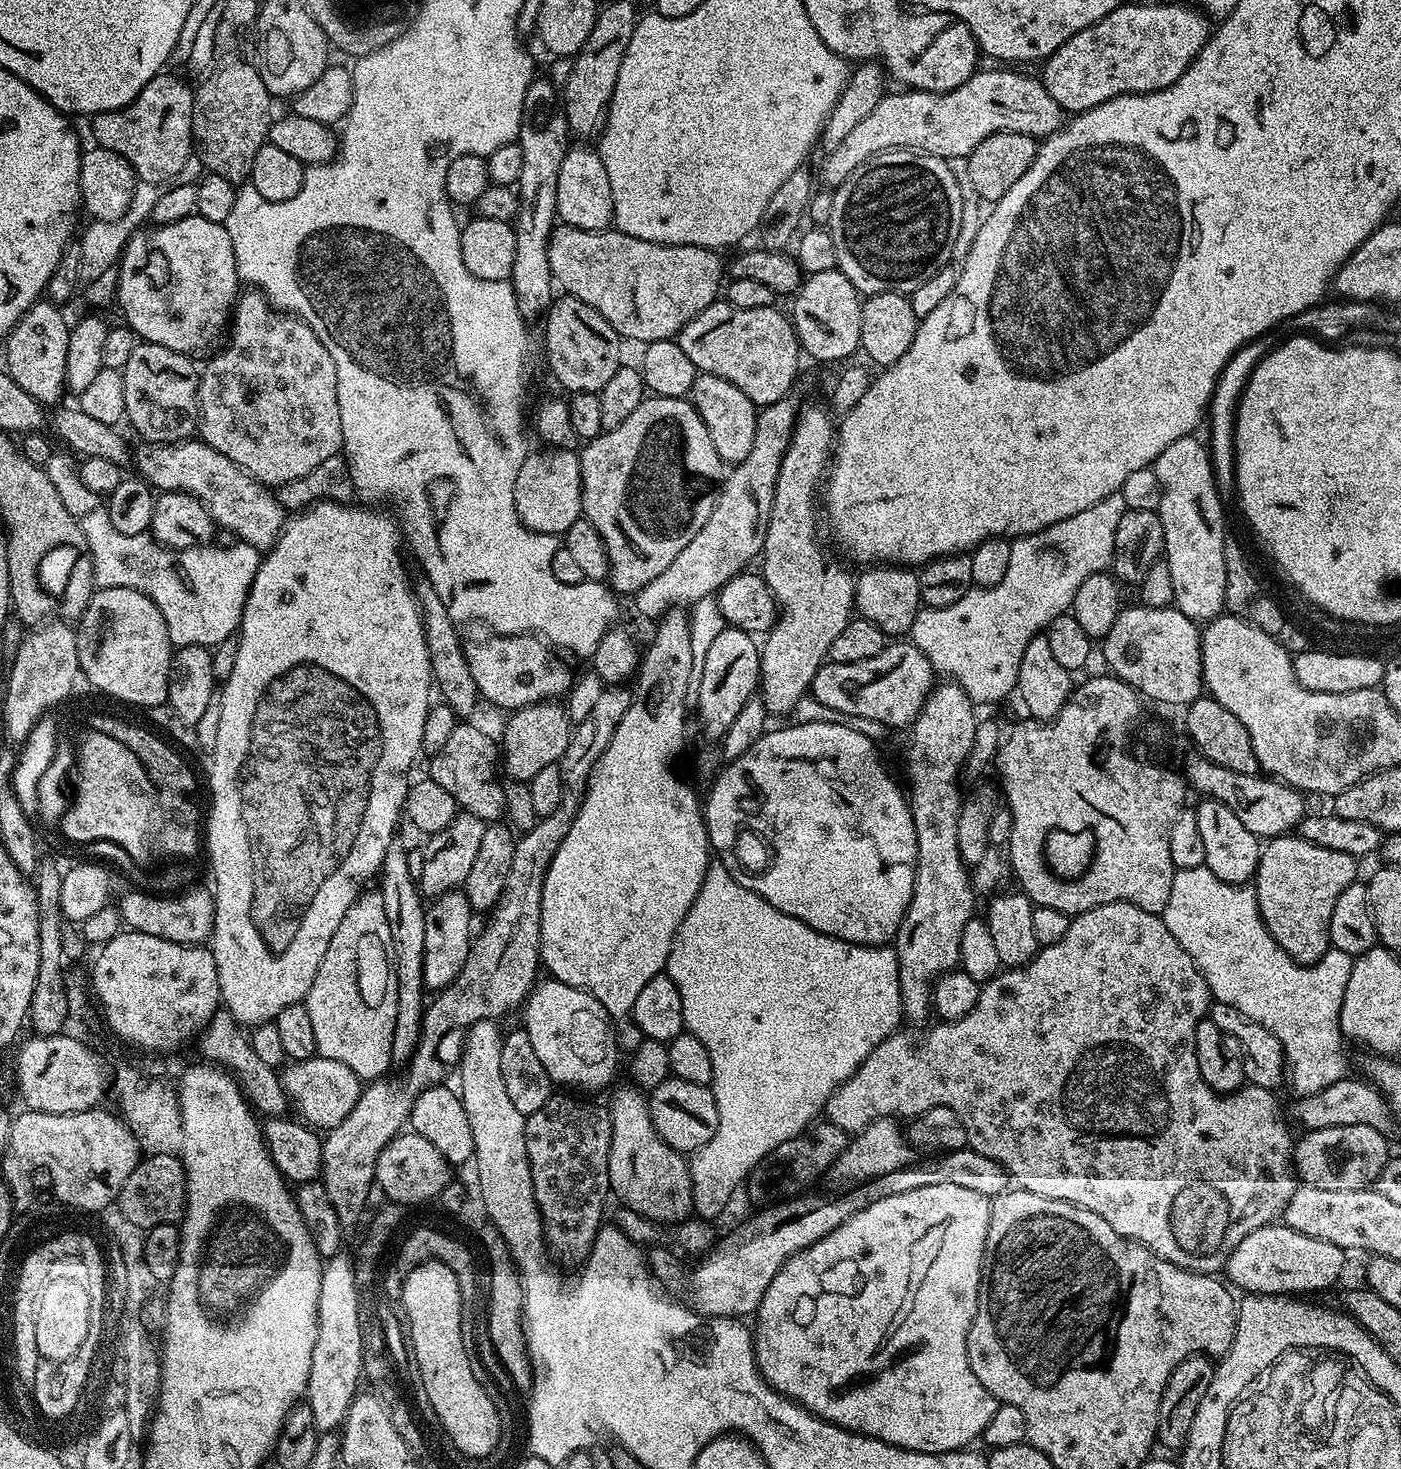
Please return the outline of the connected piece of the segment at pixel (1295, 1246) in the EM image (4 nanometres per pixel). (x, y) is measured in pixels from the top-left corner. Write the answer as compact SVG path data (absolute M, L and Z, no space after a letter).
M1283 1223L1258 1226L1253 1232L1243 1233L1241 1240L1226 1256L1227 1279L1237 1284L1244 1294L1261 1296L1288 1296L1289 1294L1308 1294L1328 1288L1340 1276L1344 1268L1345 1249L1318 1238L1306 1238L1284 1227Z

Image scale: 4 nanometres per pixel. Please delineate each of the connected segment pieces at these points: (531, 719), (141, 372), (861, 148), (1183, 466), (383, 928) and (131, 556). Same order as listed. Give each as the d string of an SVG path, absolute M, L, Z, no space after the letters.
M541 702L525 708L517 708L511 713L508 725L504 728L502 740L503 775L510 780L529 781L534 774L546 770L546 766L559 762L568 745L570 721L567 711L556 702Z
M147 342L137 343L134 354L130 354L130 362L122 369L124 373L124 385L126 386L126 410L124 411L127 423L132 423L132 428L141 436L142 439L148 440L149 445L174 445L187 441L189 437L197 431L198 428L198 368L195 368L193 361L189 357L178 354L174 350L166 350L166 346L149 344Z
M977 70L972 77L953 92L921 92L919 90L900 90L897 96L885 94L882 102L838 142L838 146L823 158L820 176L828 186L839 186L854 170L880 152L893 150L919 150L929 156L947 158L949 156L969 156L987 136L993 132L1021 132L1033 138L1047 138L1062 126L1062 110L1054 98L1045 90L1043 83L1032 76L1019 76L1016 72L983 72Z
M1190 435L1170 442L1154 467L1160 479L1158 511L1164 531L1163 555L1174 582L1174 607L1192 620L1211 622L1225 611L1224 504L1216 489L1209 449L1196 439Z
M365 890L350 906L350 910L346 910L342 922L338 922L338 930L334 930L334 938L330 938L326 954L322 954L322 966L318 966L318 974L314 974L314 982L306 997L317 1053L328 1060L340 1060L350 1066L361 1081L379 1081L383 1077L380 1075L389 1070L392 1063L391 1036L395 1003L398 1002L395 986L390 925L383 909L382 894L378 890Z
M104 506L81 515L79 522L88 543L87 555L92 555L95 587L137 588L150 597L158 606L176 648L202 646L211 649L239 629L244 619L248 589L252 587L262 559L254 546L233 542L229 548L168 548L151 531L122 534L114 530Z

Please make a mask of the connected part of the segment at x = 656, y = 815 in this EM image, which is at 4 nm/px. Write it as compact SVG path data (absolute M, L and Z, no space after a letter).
M673 606L659 617L660 625L652 636L652 641L642 652L642 659L635 677L632 701L622 714L622 722L618 722L618 730L614 730L614 738L610 738L610 746L598 758L594 770L588 779L588 793L584 795L582 806L570 826L570 834L558 846L558 854L550 862L550 870L546 874L546 882L542 886L542 918L540 919L540 958L543 967L549 968L551 975L562 983L580 988L589 992L600 1003L601 1009L606 1013L607 1019L613 1025L618 1026L623 1020L627 1021L632 1015L634 998L638 998L639 992L646 987L650 978L661 975L665 971L672 939L676 936L678 926L682 918L686 916L710 863L710 845L708 842L708 830L702 815L702 804L695 791L686 783L683 784L672 773L672 759L676 751L684 744L684 699L690 696L690 685L694 680L694 664L692 668L692 624L683 607Z

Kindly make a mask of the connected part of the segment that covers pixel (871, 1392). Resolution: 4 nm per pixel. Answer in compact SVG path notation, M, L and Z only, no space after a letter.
M922 1186L918 1190L906 1190L906 1194L894 1194L890 1198L867 1204L862 1210L846 1218L840 1226L830 1230L821 1240L795 1252L774 1274L754 1313L756 1328L754 1324L752 1351L756 1355L756 1369L768 1387L781 1392L787 1400L800 1405L812 1415L819 1416L821 1420L837 1424L847 1432L858 1432L895 1448L903 1448L906 1452L959 1452L967 1449L971 1440L979 1441L986 1430L986 1422L994 1418L998 1403L990 1390L986 1390L986 1386L982 1386L982 1382L974 1378L974 1370L970 1370L968 1361L968 1335L976 1317L991 1209L992 1201L989 1197L977 1194L974 1190L966 1190L966 1186Z

